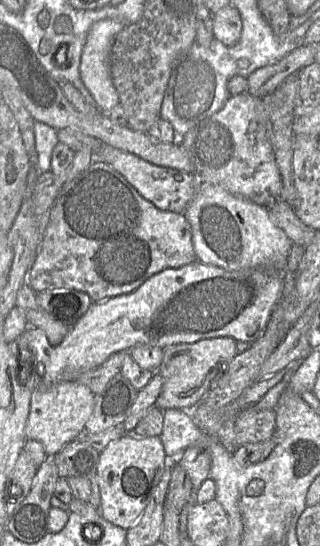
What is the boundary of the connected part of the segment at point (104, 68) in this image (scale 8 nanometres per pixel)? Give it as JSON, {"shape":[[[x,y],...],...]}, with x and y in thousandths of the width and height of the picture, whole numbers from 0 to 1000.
{"shape":[[[322,35],[275,59],[250,110],[250,139],[303,189],[303,198],[338,207],[372,190],[372,174],[344,130],[344,99],[359,68],[394,42]]]}

